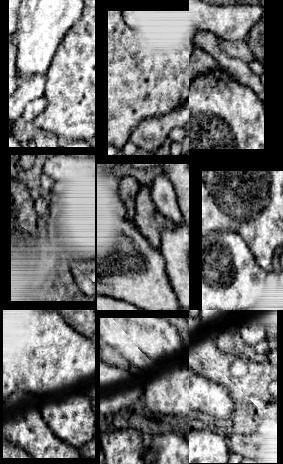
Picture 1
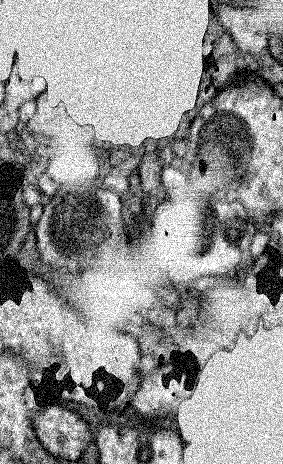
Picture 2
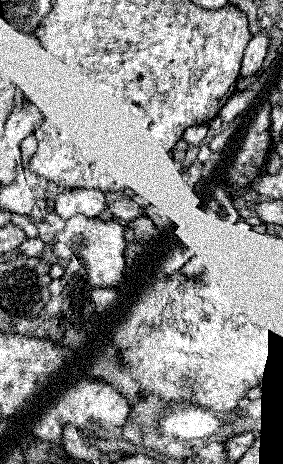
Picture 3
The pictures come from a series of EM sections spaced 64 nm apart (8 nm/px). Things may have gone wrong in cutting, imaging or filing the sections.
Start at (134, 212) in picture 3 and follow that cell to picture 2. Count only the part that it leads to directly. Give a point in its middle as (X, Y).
(116, 180)

